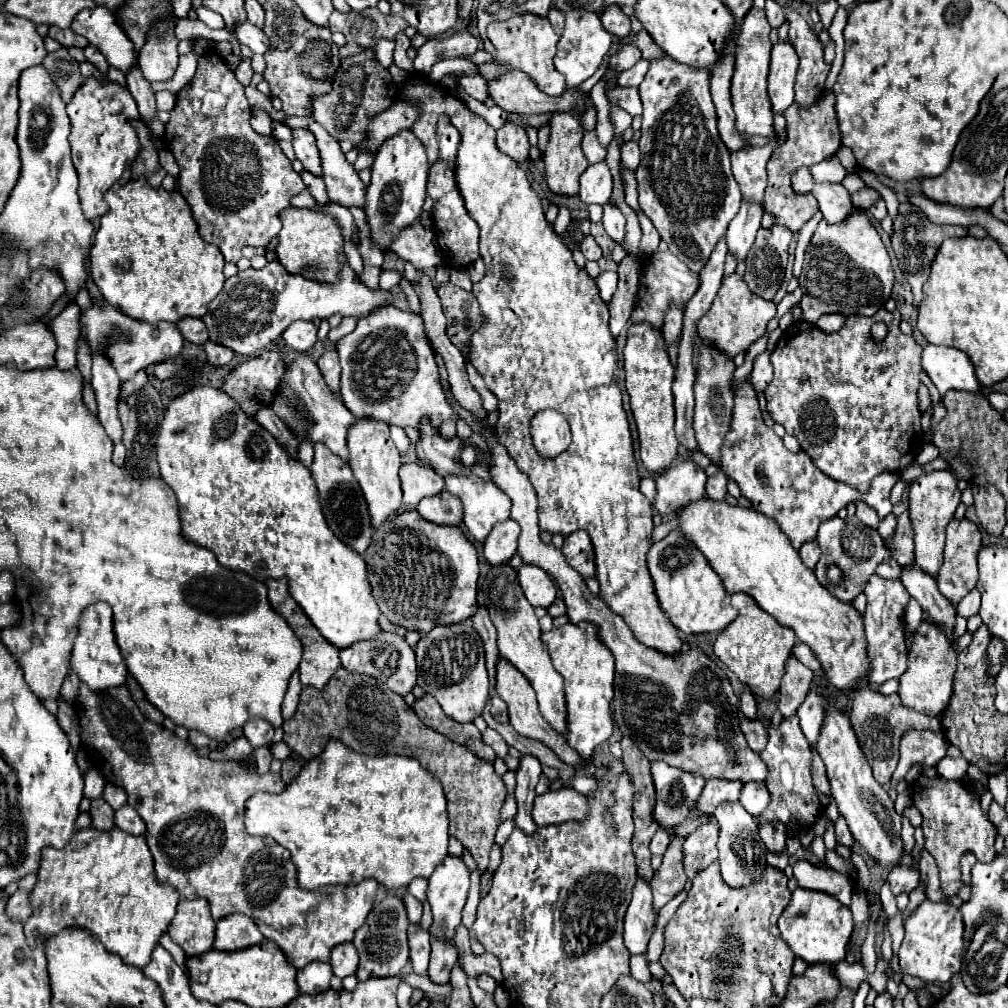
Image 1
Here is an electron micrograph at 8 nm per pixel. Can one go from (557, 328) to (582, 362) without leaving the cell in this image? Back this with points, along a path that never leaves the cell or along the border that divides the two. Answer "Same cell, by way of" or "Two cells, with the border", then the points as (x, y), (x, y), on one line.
Same cell, by way of (575, 347)

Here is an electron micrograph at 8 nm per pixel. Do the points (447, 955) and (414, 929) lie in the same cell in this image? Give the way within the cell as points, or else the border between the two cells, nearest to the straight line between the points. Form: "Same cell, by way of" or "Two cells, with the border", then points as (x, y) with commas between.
Two cells, with the border (427, 973), (430, 964), (431, 934)

